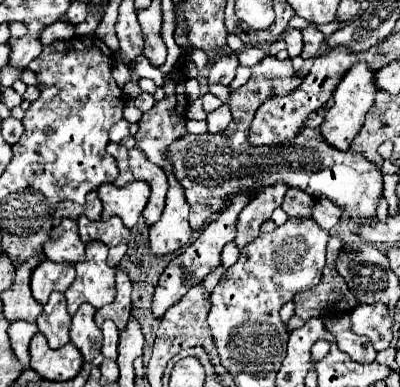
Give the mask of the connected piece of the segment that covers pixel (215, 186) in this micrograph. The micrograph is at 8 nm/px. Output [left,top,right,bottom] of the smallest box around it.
[168,55,382,229]

